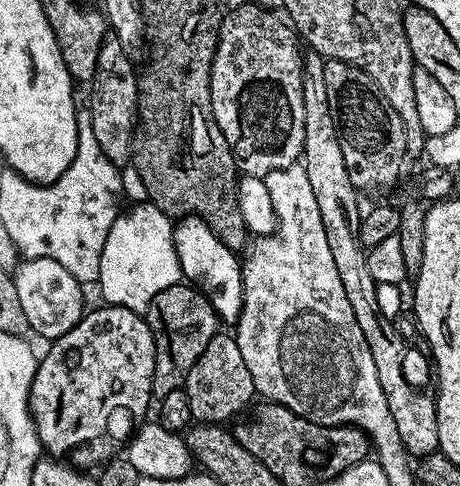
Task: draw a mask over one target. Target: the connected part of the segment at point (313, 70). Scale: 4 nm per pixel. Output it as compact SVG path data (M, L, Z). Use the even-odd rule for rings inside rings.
M310 51L302 58L302 90L304 91L304 147L302 148L301 164L308 175L308 183L312 186L312 195L316 195L316 207L320 207L320 223L324 223L324 235L328 235L328 251L332 251L332 263L336 263L336 275L340 275L340 287L348 297L349 306L364 333L368 347L371 349L372 361L376 365L376 379L380 379L380 387L384 390L384 399L388 399L388 411L392 411L392 419L396 423L396 431L400 431L400 443L404 443L411 458L421 459L439 452L438 440L438 407L433 396L421 393L412 382L406 378L406 369L402 364L406 361L408 342L400 339L393 320L385 318L380 313L379 300L376 299L378 284L372 279L366 266L367 250L358 232L362 226L363 210L358 210L359 190L354 188L348 163L344 163L344 151L340 151L340 139L336 131L336 123L332 115L332 107L328 107L328 87L324 83L324 67L327 58L319 53Z

